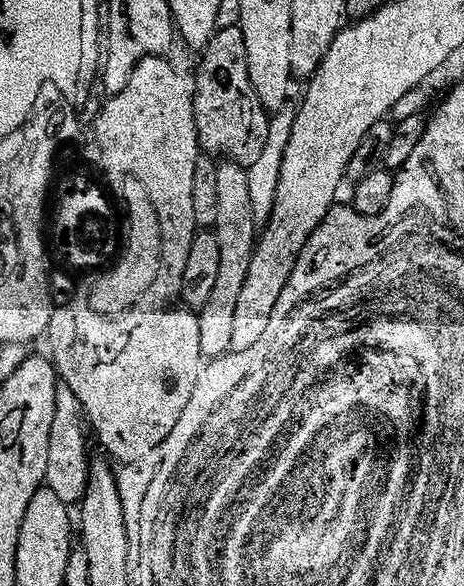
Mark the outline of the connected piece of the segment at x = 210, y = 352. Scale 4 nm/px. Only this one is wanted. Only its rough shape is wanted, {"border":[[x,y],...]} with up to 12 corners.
{"border":[[217,165],[221,272],[197,314],[207,360],[232,353],[253,264],[248,167]]}

